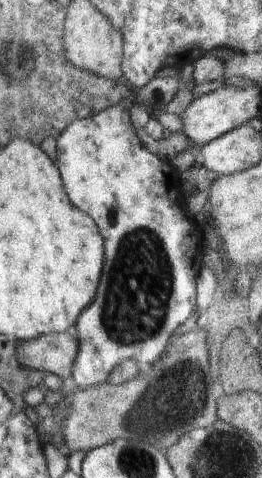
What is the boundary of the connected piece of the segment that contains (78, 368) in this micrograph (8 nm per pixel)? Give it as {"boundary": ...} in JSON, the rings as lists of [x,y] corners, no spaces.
{"boundary":[[[114,105],[105,108],[99,113],[93,114],[89,117],[78,119],[71,122],[58,136],[57,139],[57,156],[56,166],[62,174],[62,180],[64,180],[64,188],[66,188],[66,194],[68,198],[72,200],[72,204],[90,214],[104,238],[104,248],[106,248],[106,258],[104,258],[104,270],[102,270],[102,278],[100,278],[100,286],[98,286],[98,294],[94,298],[94,302],[82,310],[77,318],[73,331],[77,335],[79,342],[79,351],[73,366],[73,371],[69,379],[68,387],[89,387],[96,383],[102,384],[108,380],[109,374],[113,371],[113,368],[120,364],[122,361],[132,360],[134,362],[140,362],[140,364],[152,364],[160,355],[165,351],[168,344],[168,338],[172,336],[172,333],[180,324],[188,320],[188,317],[192,316],[192,312],[196,308],[197,299],[197,276],[202,266],[202,254],[203,243],[202,234],[196,232],[196,226],[190,222],[190,218],[186,216],[182,202],[187,202],[187,198],[182,195],[184,190],[181,188],[178,170],[166,160],[156,158],[152,156],[152,153],[143,146],[142,141],[137,136],[136,130],[130,121],[129,110],[124,109],[122,105]]]}

